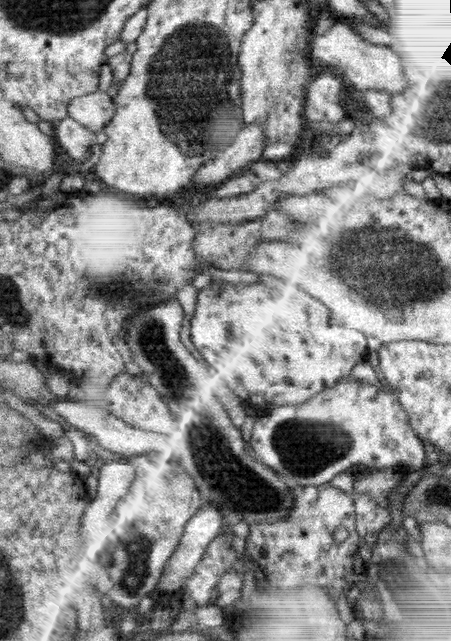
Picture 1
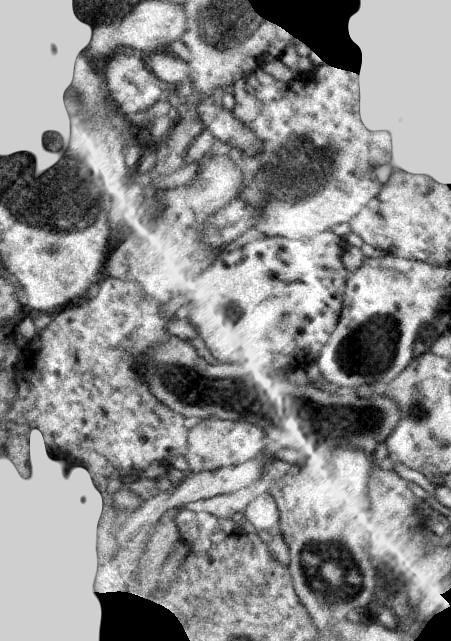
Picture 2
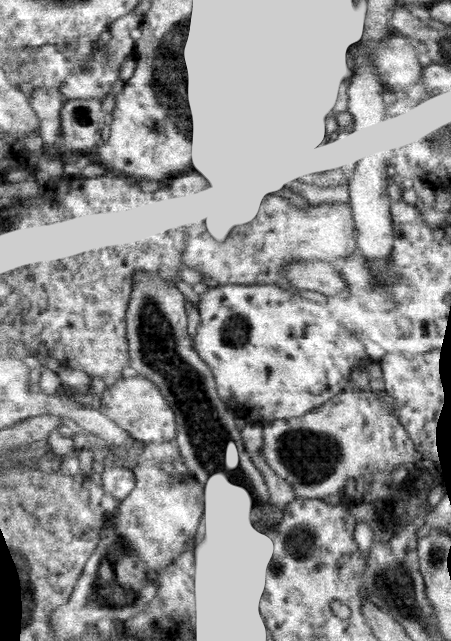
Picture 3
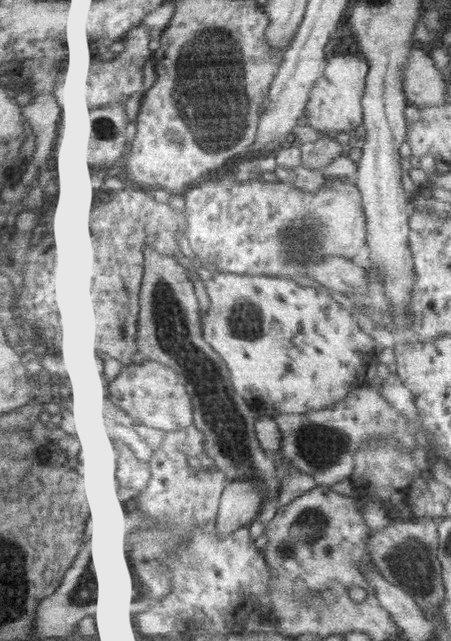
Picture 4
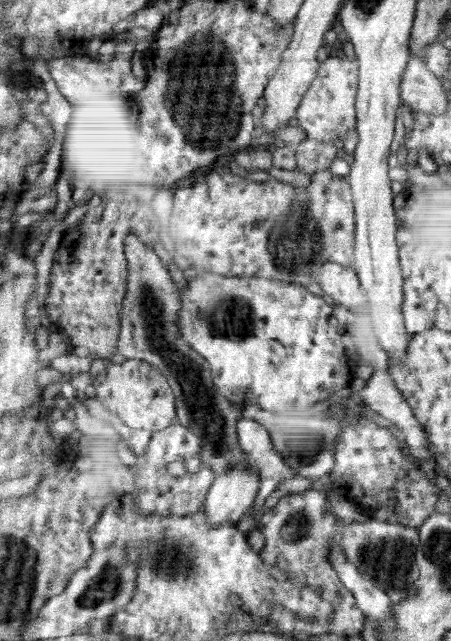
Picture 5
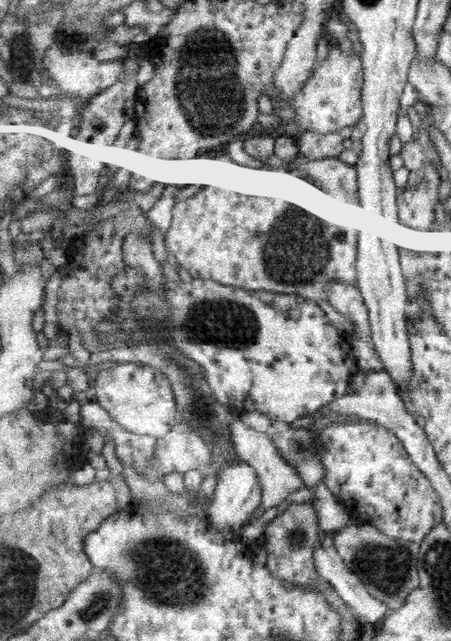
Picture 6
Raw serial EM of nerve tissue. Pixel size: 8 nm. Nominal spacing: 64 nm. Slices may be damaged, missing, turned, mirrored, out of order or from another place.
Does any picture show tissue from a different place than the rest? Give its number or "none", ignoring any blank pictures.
none

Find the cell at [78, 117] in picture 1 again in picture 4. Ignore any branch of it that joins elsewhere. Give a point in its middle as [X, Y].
[101, 85]

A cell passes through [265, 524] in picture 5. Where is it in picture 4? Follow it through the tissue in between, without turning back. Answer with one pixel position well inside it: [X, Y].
[316, 543]

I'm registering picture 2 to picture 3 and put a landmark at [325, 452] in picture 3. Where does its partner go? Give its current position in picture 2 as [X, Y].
[378, 332]

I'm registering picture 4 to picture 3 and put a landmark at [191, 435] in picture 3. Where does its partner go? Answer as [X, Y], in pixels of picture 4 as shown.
[207, 425]

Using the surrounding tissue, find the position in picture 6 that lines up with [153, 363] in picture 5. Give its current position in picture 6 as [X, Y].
[152, 367]

